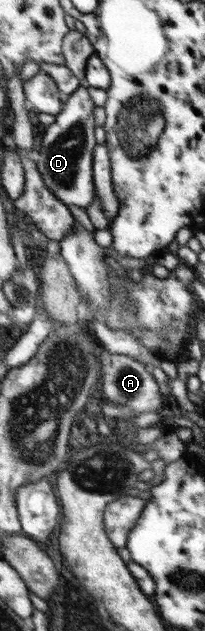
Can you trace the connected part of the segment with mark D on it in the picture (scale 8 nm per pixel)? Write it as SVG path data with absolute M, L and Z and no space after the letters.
M80 84L79 88L62 104L54 122L44 128L37 151L36 170L46 189L62 204L86 209L92 203L94 186L92 186L91 154L94 142L94 103L88 95L87 88Z

